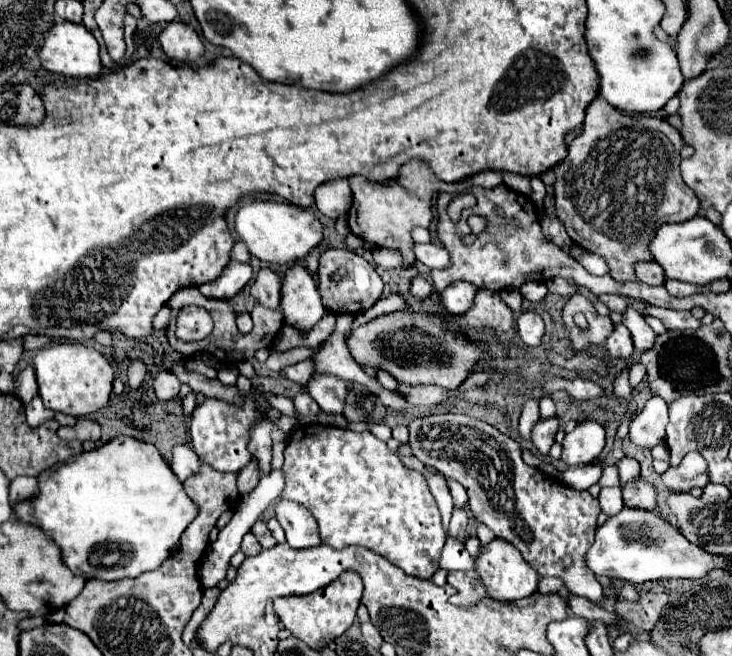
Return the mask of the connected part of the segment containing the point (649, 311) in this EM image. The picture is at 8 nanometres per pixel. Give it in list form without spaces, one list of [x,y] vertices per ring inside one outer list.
[[[644,303],[644,315],[660,319],[666,329],[698,329],[702,323],[700,319],[694,319],[690,311],[672,311],[672,309],[660,309]]]

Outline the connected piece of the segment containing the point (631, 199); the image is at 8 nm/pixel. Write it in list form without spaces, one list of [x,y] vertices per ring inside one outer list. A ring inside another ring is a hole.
[[[600,95],[586,109],[586,119],[582,133],[568,145],[568,157],[554,167],[556,173],[556,217],[560,217],[566,225],[570,239],[584,247],[590,253],[596,253],[606,259],[610,267],[610,277],[616,281],[638,281],[634,275],[634,263],[652,261],[650,251],[646,251],[648,243],[654,239],[654,231],[664,223],[688,221],[698,213],[698,197],[696,193],[682,181],[680,175],[680,149],[684,147],[678,129],[674,129],[666,119],[638,115],[630,117],[612,109],[608,101]],[[640,241],[640,251],[634,251]]]

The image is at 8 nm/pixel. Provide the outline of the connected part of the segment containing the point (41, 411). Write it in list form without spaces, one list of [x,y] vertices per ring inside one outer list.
[[[38,395],[26,405],[26,419],[28,419],[28,425],[32,425],[32,427],[38,427],[40,423],[44,423],[44,421],[48,421],[52,417],[54,417],[54,411],[46,409]]]

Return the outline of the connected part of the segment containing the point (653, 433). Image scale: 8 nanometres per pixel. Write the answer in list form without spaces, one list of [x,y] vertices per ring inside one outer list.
[[[650,397],[644,409],[630,423],[630,439],[638,447],[654,447],[664,443],[668,425],[668,403],[660,397]]]

